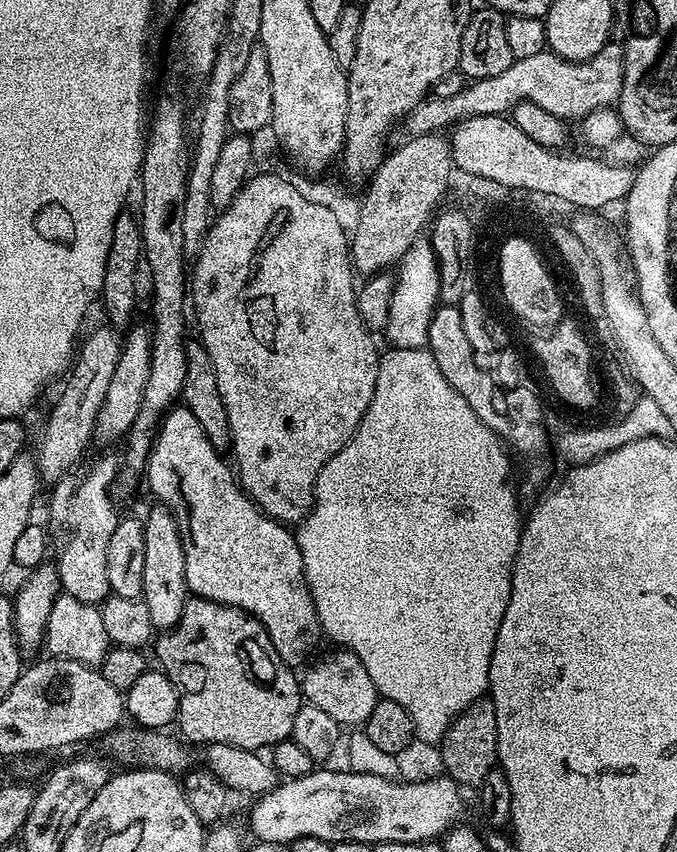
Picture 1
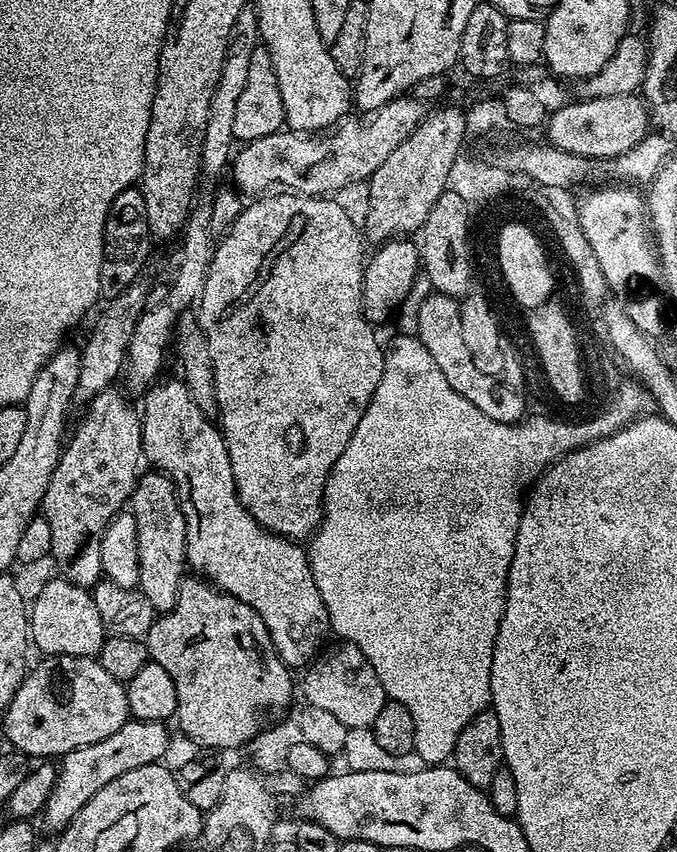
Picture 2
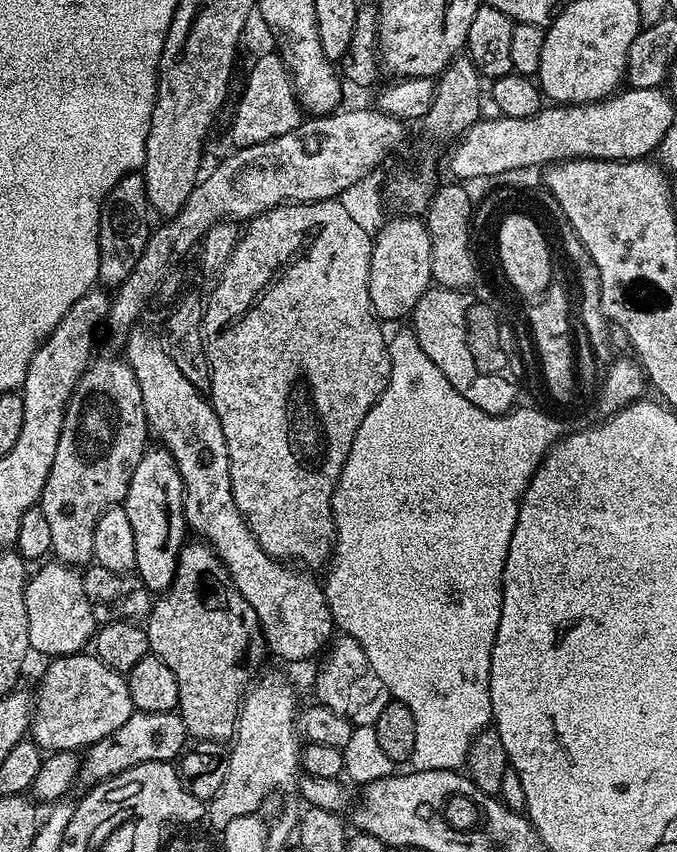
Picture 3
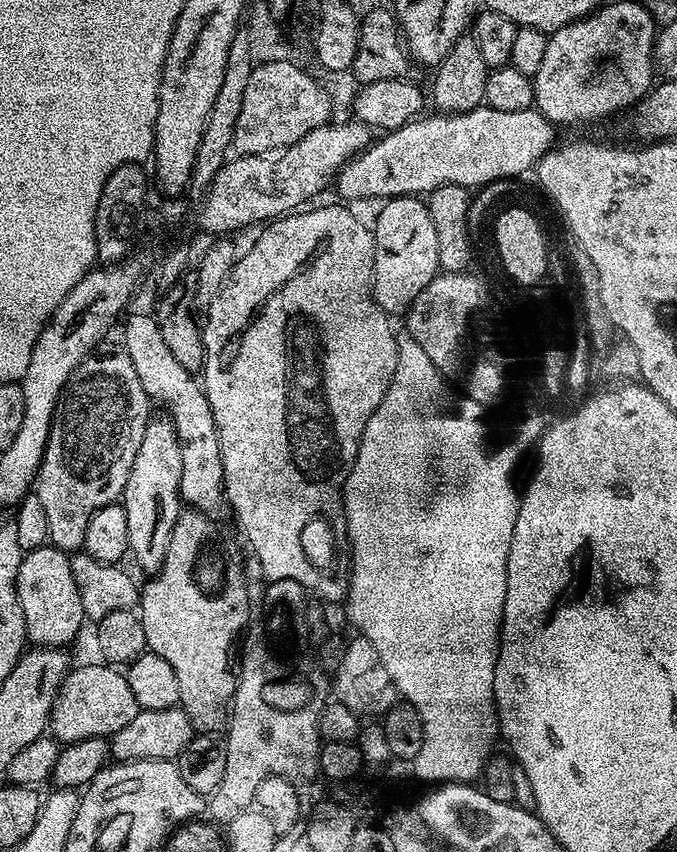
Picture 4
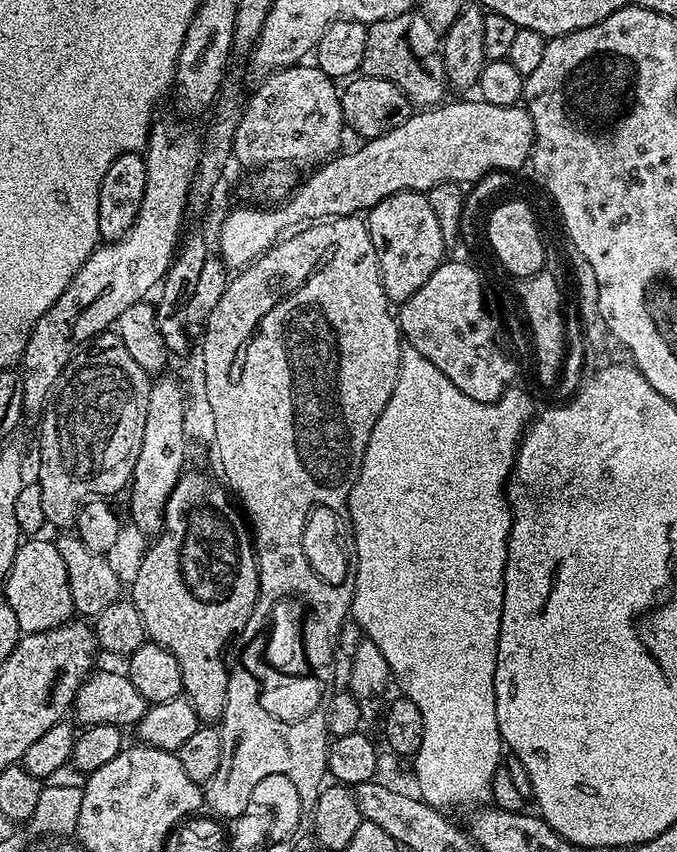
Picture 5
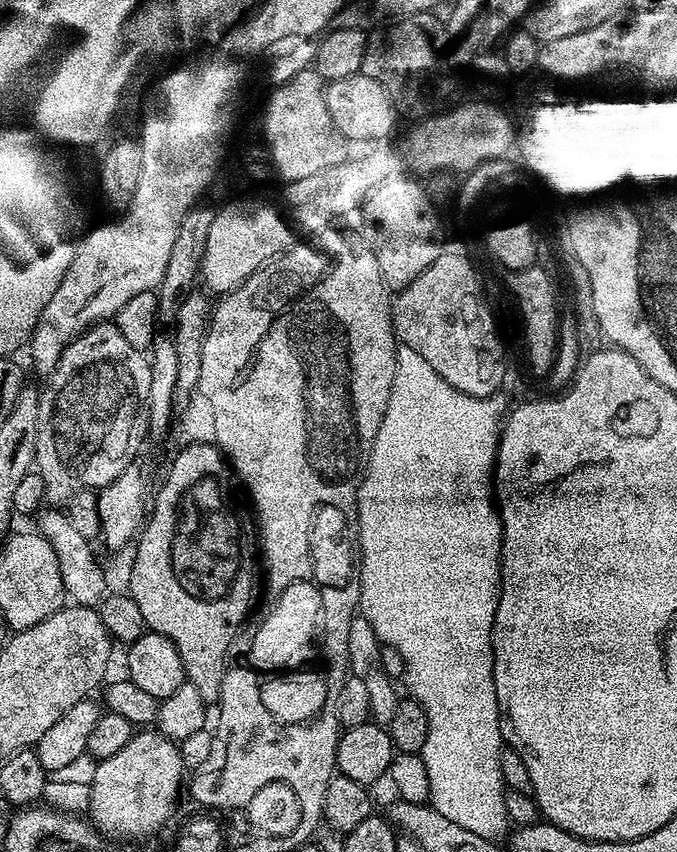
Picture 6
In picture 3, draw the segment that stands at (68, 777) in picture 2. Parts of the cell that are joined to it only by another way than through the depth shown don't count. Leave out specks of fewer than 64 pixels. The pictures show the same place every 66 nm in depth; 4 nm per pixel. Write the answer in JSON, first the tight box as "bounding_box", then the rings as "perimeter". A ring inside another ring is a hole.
{"bounding_box":[79,711,190,786],"perimeter":[[[133,711],[130,718],[114,734],[106,734],[98,742],[94,742],[83,753],[80,761],[79,783],[84,786],[100,784],[112,776],[122,774],[139,764],[146,762],[162,762],[167,764],[175,761],[185,751],[190,737],[182,722],[179,711],[174,712],[137,712]]]}

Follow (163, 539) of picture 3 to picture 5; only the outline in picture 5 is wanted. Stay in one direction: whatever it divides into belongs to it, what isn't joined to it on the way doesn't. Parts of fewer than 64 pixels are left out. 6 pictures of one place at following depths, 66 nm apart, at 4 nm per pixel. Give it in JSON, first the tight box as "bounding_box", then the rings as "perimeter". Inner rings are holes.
{"bounding_box":[128,374,188,534],"perimeter":[[[164,374],[155,381],[150,390],[150,398],[146,402],[146,430],[142,430],[142,450],[138,450],[138,462],[134,466],[134,474],[130,481],[130,493],[128,508],[132,511],[132,520],[144,532],[155,534],[164,527],[164,511],[168,495],[174,490],[174,486],[185,471],[184,451],[188,444],[184,441],[184,392],[180,389],[175,378]]]}

